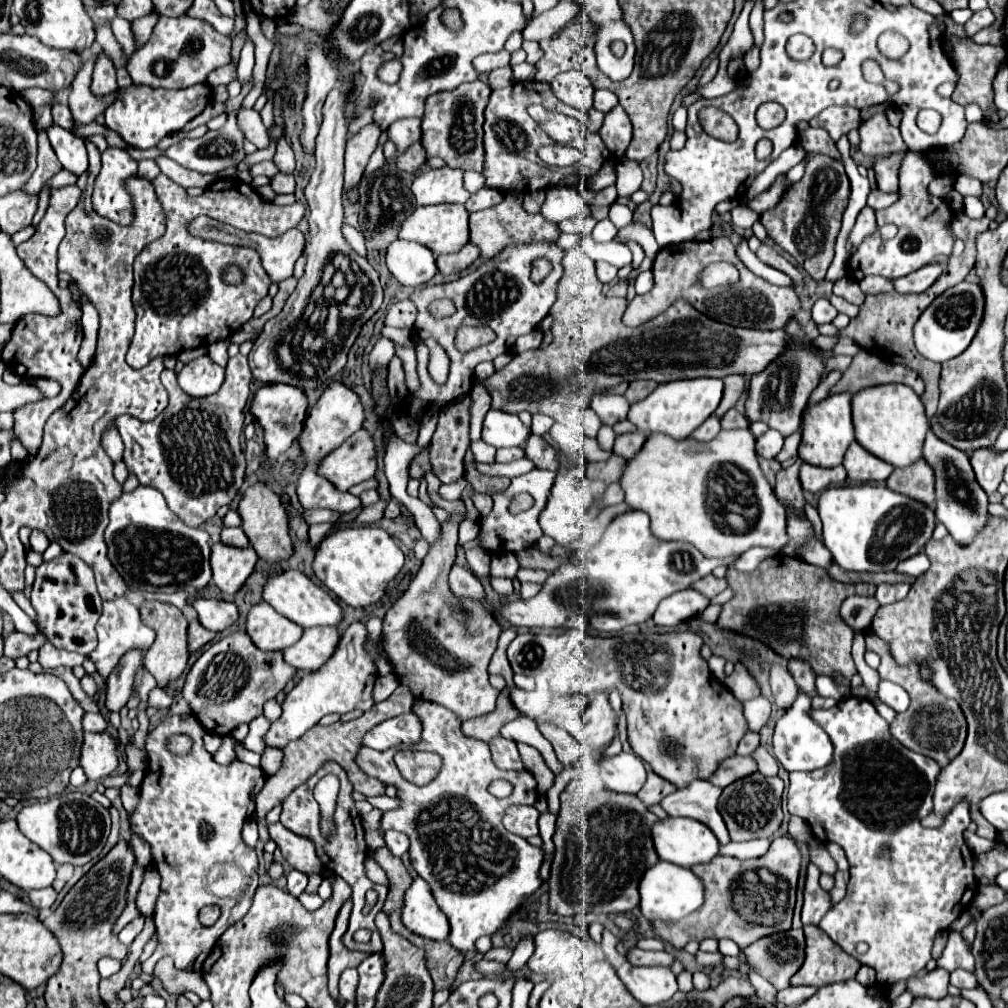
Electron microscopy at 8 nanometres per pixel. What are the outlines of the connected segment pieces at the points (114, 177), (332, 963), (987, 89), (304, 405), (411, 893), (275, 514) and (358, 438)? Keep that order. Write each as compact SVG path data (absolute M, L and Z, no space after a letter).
M108 147L102 153L102 171L96 177L92 203L94 209L120 223L132 221L132 201L124 189L124 179L136 175L138 161L132 159L124 149Z
M346 901L338 913L338 921L336 921L336 927L330 935L330 961L328 961L328 989L330 989L330 995L338 1001L340 995L338 995L338 979L340 979L340 973L348 967L356 967L360 965L360 961L366 957L366 953L360 953L360 951L352 951L344 945L342 937L348 929L348 921L350 921L350 913L352 913L352 901Z
M946 37L946 41L950 43L950 61L958 73L958 85L956 91L952 95L952 99L960 105L968 105L968 103L978 103L982 109L986 109L988 105L992 105L992 81L998 73L998 65L1006 55L1004 47L994 47L994 45L978 45L970 39L964 37Z
M276 383L256 391L250 411L256 417L256 421L264 427L264 443L270 459L278 459L296 441L296 437L302 431L302 423L306 419L306 409L308 409L308 399L300 387Z
M416 877L406 891L402 923L412 933L422 935L426 939L448 941L450 923L446 921L446 915L434 901L430 885L422 877Z
M256 483L244 491L238 505L238 513L242 517L242 529L260 559L264 559L266 563L278 563L278 561L288 561L292 557L294 549L288 533L286 511L282 507L280 497L274 495L264 483Z
M366 429L354 433L320 465L320 473L342 491L374 477L376 469L376 445Z

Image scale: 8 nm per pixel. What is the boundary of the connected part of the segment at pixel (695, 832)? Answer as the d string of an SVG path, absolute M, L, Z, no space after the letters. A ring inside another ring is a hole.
M668 817L654 825L654 847L662 861L682 867L710 863L720 853L716 835L704 823L682 817Z

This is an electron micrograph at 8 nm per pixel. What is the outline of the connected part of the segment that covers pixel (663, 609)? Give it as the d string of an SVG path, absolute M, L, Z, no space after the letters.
M686 589L686 591L678 591L678 593L666 597L658 605L652 619L656 625L674 627L678 623L684 623L684 621L698 617L708 605L710 605L708 597L704 597L696 589Z

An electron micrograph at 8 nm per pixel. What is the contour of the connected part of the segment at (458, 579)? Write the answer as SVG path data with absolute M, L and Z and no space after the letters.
M454 563L450 569L450 589L454 595L464 595L464 597L474 597L484 601L484 589L478 581L478 577L474 577L472 571L468 571L466 567Z

